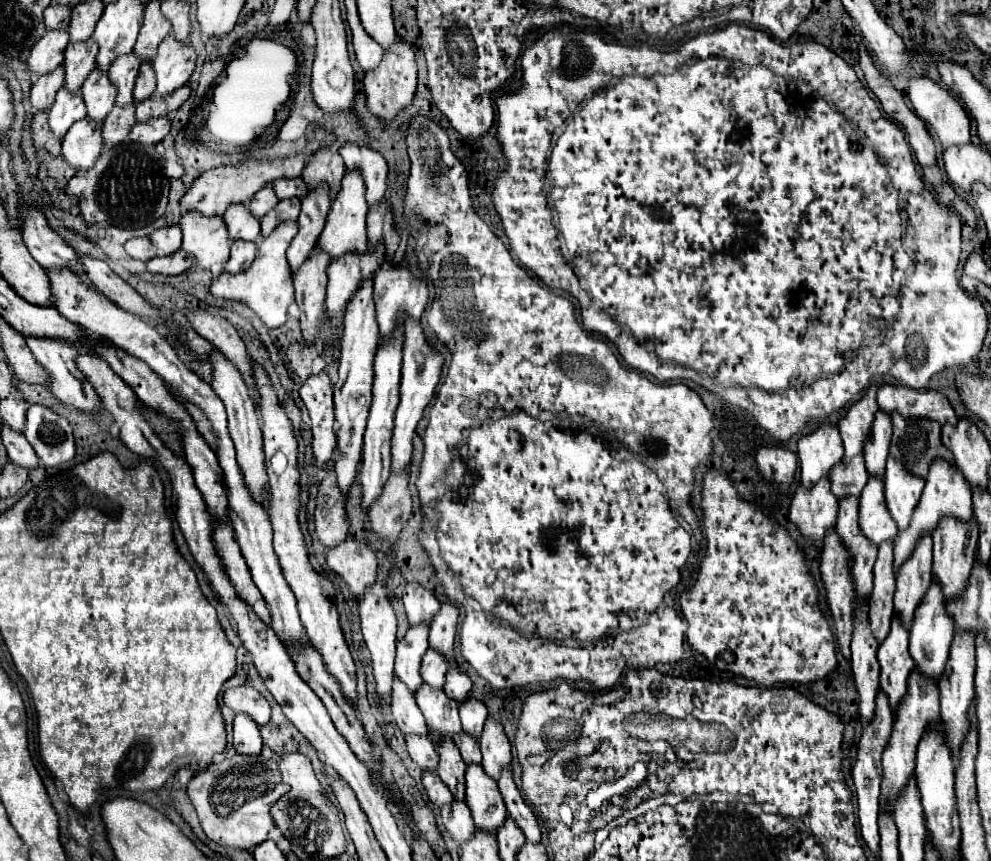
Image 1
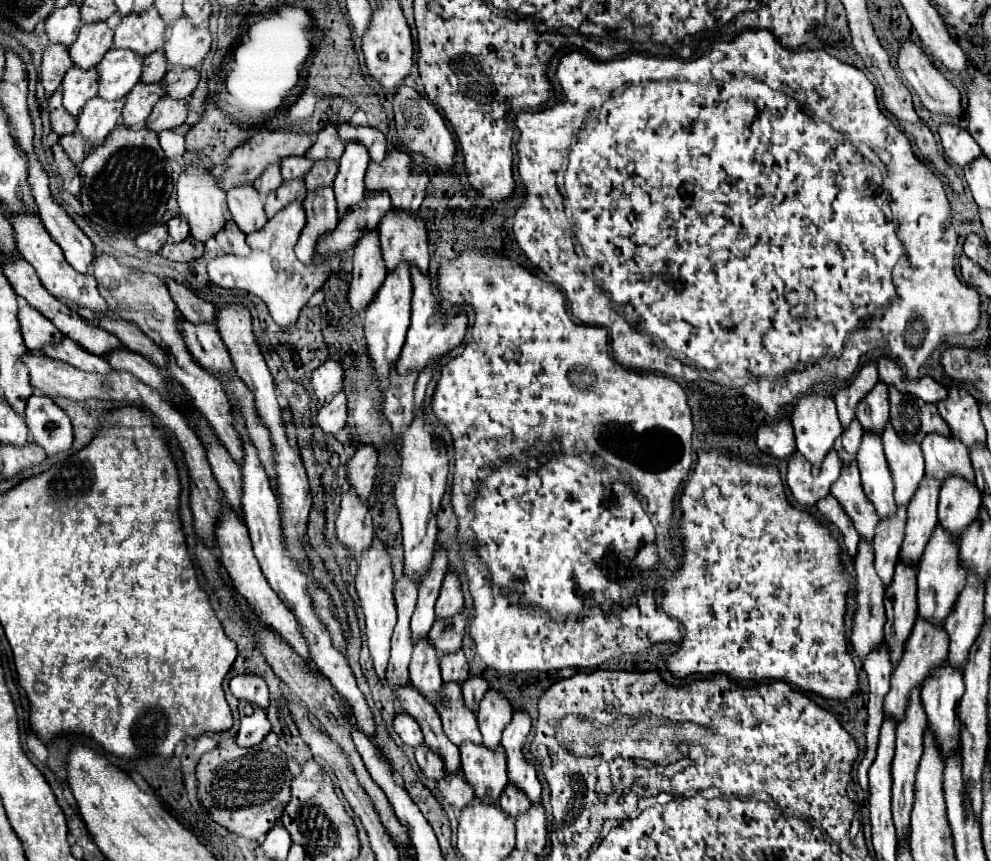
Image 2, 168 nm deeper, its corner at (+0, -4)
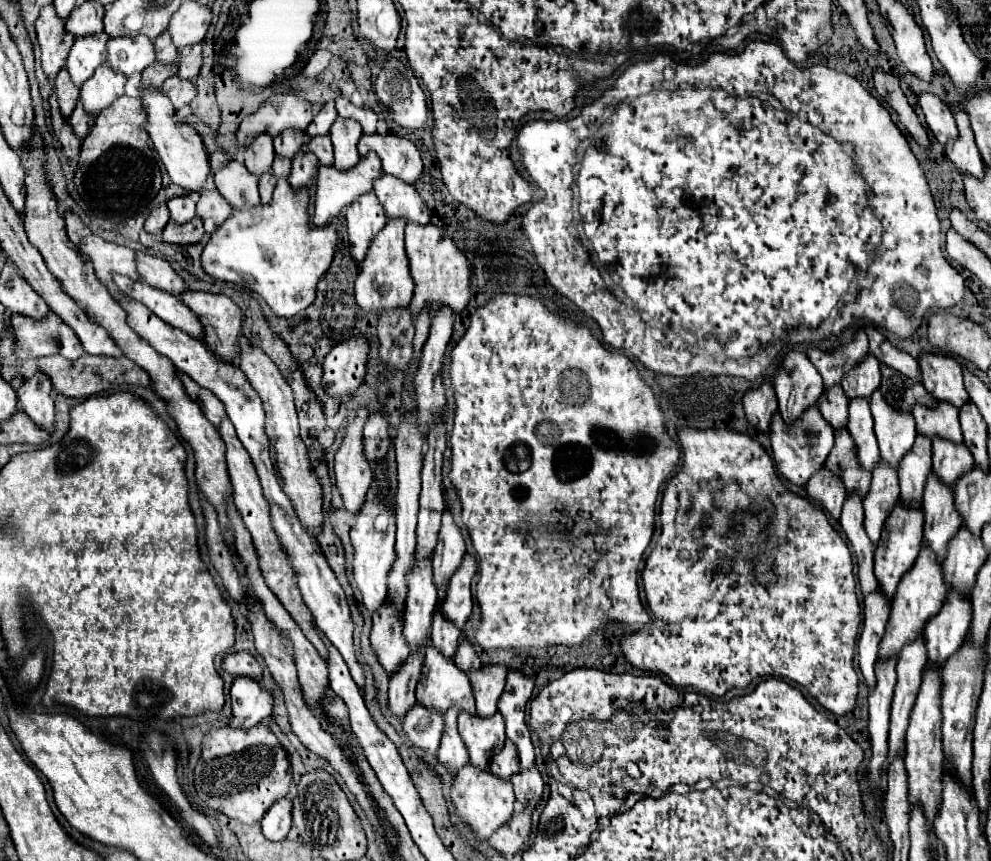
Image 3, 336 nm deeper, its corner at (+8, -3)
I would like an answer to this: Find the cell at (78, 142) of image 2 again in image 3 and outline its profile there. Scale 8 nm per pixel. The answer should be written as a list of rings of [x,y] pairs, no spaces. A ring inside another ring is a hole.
[[[78,103],[76,105],[76,109],[74,109],[74,113],[70,115],[70,119],[68,119],[68,125],[72,127],[72,131],[74,131],[74,135],[78,137],[78,139],[84,139],[86,135],[88,135],[88,131],[90,131],[90,115],[82,109],[82,105]]]

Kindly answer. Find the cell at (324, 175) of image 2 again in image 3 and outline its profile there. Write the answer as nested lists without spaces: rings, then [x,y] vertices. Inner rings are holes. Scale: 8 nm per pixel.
[[[314,137],[310,139],[304,147],[302,147],[304,153],[314,153],[320,161],[320,165],[326,165],[330,167],[334,163],[334,151],[332,151],[332,143],[330,143],[330,137]]]

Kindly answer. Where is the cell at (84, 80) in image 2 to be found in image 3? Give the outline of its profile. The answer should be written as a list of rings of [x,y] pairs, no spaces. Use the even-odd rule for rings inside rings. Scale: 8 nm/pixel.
[[[106,33],[98,37],[76,39],[72,51],[68,55],[66,69],[76,87],[82,87],[94,75],[94,69],[106,61],[106,41],[110,37]]]

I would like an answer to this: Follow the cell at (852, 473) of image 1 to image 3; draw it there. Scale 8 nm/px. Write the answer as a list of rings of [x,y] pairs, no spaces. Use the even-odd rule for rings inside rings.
[[[840,385],[832,387],[830,391],[824,391],[824,395],[820,397],[818,405],[820,405],[822,417],[834,429],[846,427],[846,421],[848,421],[848,401],[846,401],[846,395],[844,395]]]

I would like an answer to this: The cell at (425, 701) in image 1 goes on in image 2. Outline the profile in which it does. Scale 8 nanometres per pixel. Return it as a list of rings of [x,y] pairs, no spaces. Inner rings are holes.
[[[422,636],[414,642],[414,654],[410,660],[410,680],[420,692],[434,704],[440,700],[440,664],[438,664],[438,652],[434,650],[434,644],[430,636]]]

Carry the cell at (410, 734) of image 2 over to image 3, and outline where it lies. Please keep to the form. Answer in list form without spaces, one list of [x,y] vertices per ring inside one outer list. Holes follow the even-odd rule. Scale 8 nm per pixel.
[[[422,653],[420,655],[410,655],[408,661],[402,665],[402,669],[390,677],[390,691],[388,691],[388,707],[392,717],[404,719],[404,715],[416,705],[414,689],[416,681],[422,669]]]

